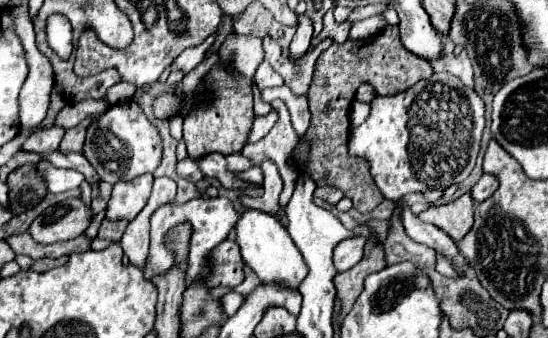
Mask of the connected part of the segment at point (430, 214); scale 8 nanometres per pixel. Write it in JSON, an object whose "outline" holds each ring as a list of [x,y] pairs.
{"outline":[[[464,194],[456,198],[450,204],[442,206],[430,206],[422,214],[418,214],[420,220],[438,226],[444,230],[452,240],[462,240],[474,223],[474,200],[470,194]]]}

